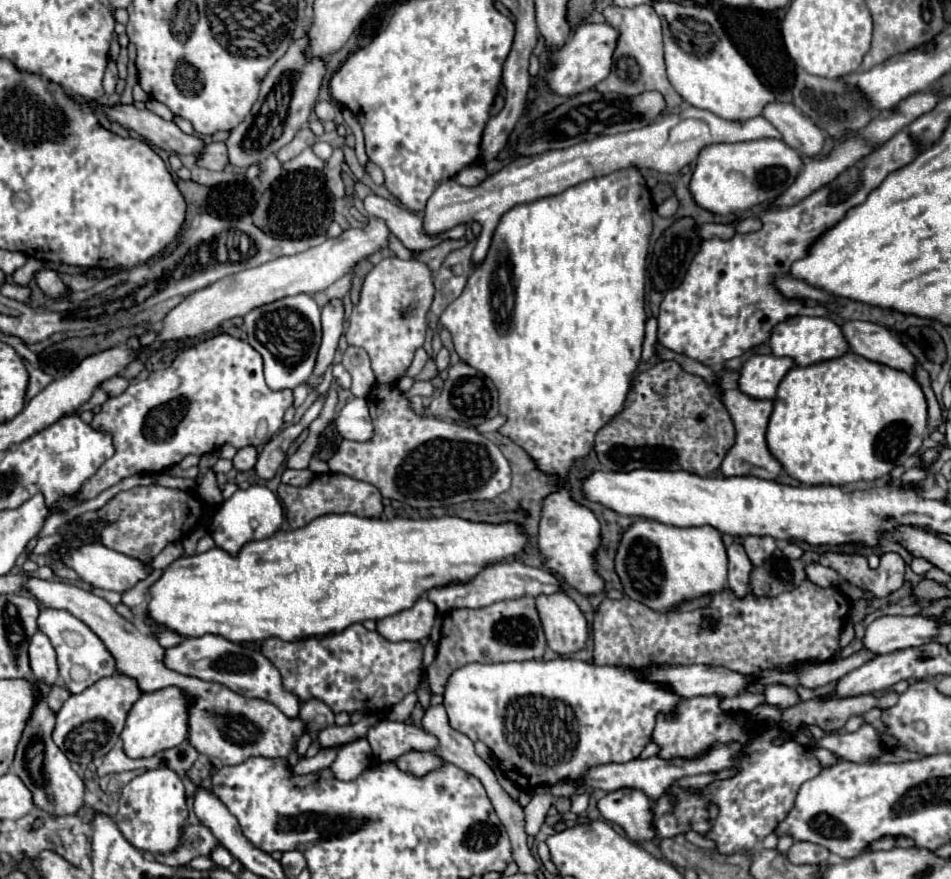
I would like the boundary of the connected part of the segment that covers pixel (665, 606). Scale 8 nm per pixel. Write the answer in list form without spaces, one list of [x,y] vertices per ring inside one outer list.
[[[637,520],[621,536],[615,572],[625,596],[663,612],[677,608],[683,600],[721,592],[727,584],[727,552],[713,526],[677,528],[655,520]]]

